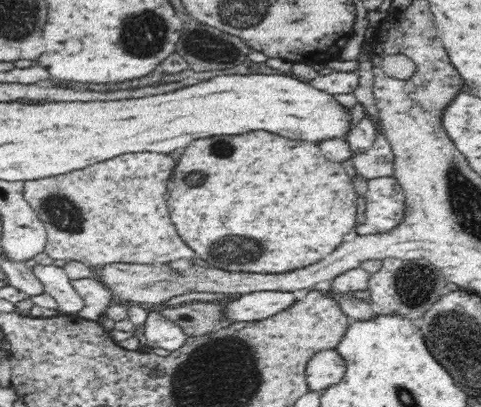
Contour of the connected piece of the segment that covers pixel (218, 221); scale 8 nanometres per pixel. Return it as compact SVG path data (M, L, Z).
M253 131L223 139L197 139L185 148L175 167L175 175L187 176L182 180L171 178L173 185L166 198L171 222L181 241L195 251L199 262L212 268L257 274L292 272L328 257L357 223L359 195L355 192L353 178L345 172L341 163L325 159L315 143L291 141L267 131Z

